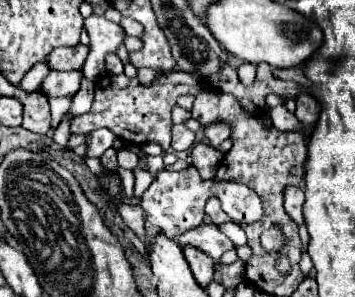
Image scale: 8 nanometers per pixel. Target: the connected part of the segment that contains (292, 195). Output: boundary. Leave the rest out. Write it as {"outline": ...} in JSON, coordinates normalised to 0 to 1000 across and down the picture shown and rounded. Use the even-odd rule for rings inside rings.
{"outline":[[[811,626],[800,640],[800,700],[817,721],[817,734],[845,761],[856,754],[851,734],[851,687],[856,687],[856,646],[839,626]]]}

